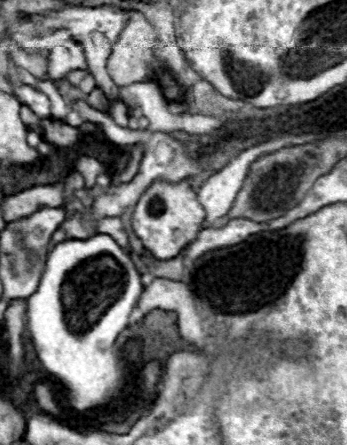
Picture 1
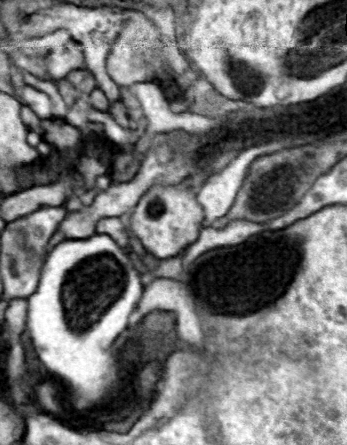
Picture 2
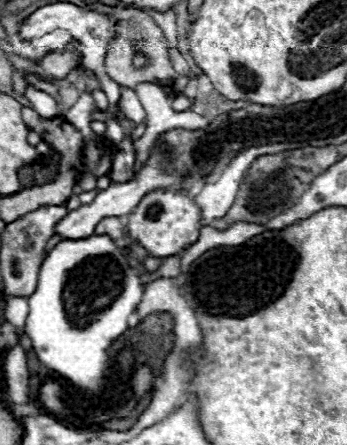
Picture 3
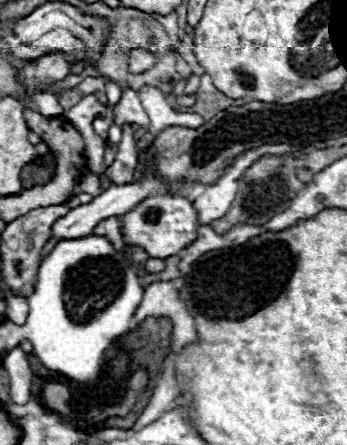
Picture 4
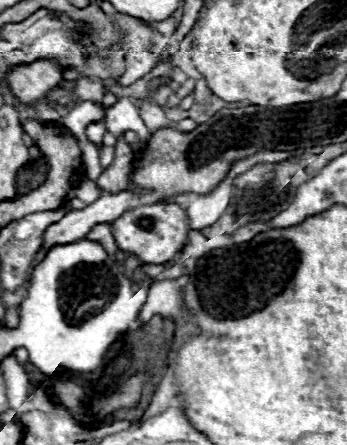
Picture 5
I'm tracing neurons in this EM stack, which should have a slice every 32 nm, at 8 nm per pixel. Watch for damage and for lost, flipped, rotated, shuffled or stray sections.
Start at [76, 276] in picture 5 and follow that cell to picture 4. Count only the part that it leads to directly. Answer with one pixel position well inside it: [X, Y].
[85, 293]

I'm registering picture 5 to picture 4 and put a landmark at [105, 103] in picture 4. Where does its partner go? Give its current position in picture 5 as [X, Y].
[99, 108]

